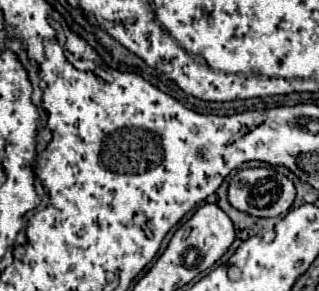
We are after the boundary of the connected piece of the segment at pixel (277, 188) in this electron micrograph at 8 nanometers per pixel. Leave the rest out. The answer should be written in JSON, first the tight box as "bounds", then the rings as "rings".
{"bounds":[229,168,295,216],"rings":[[[247,168],[239,170],[231,182],[229,182],[229,202],[241,212],[247,212],[251,216],[283,216],[289,212],[293,200],[295,200],[295,184],[275,168]]]}

